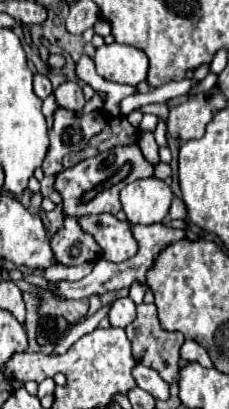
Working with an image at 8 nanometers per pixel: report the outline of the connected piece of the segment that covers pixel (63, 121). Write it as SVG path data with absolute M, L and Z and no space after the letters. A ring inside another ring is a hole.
M58 107L54 113L54 125L50 131L50 149L42 163L46 175L56 175L62 171L62 157L80 151L88 141L100 133L106 125L106 115L100 111L76 115L64 107Z

